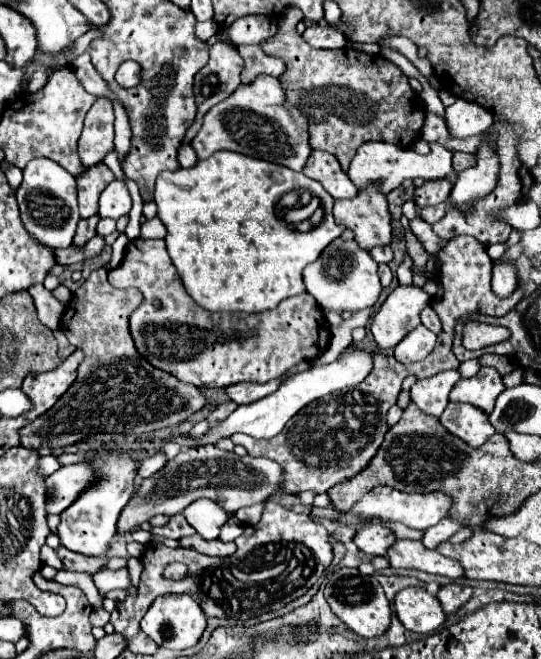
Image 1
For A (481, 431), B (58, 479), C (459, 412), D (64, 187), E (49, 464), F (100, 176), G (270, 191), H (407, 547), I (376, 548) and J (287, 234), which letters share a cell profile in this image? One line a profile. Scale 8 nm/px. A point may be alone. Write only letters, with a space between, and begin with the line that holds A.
A C
B
D
E
F
G J
H
I

